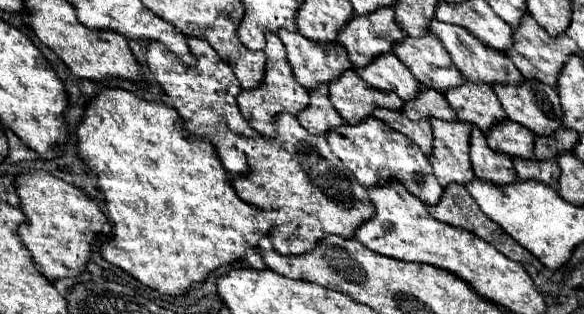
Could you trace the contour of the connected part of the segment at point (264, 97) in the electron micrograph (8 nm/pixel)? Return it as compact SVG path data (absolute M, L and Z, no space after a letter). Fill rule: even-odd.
M268 33L264 53L266 53L268 61L266 61L266 71L264 71L262 83L256 89L242 89L240 95L236 97L236 101L238 101L240 113L248 121L248 125L254 127L260 135L272 137L274 135L274 129L272 129L274 117L278 113L298 115L298 111L302 107L306 107L306 103L308 103L308 91L296 81L296 77L290 69L290 63L286 59L286 49L284 49L284 45L282 45L282 41L278 39L276 33Z

